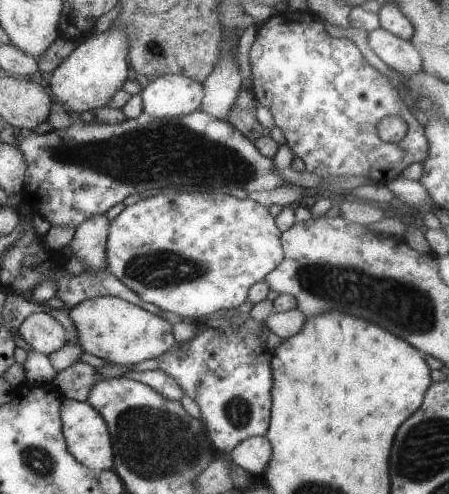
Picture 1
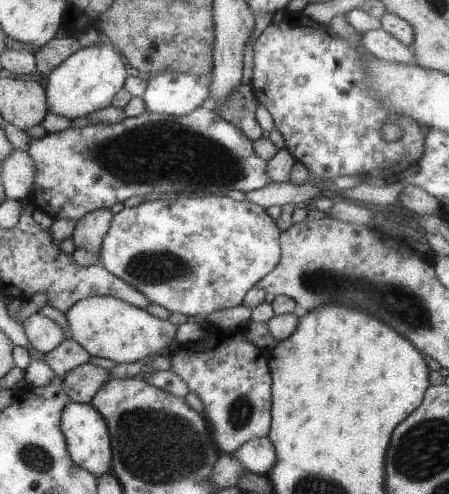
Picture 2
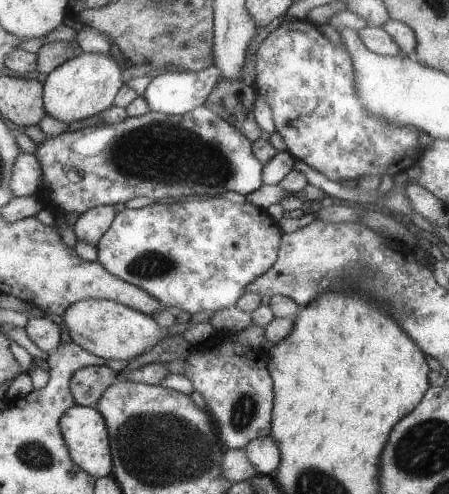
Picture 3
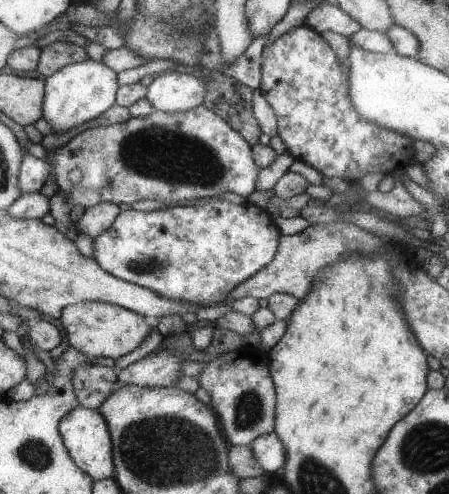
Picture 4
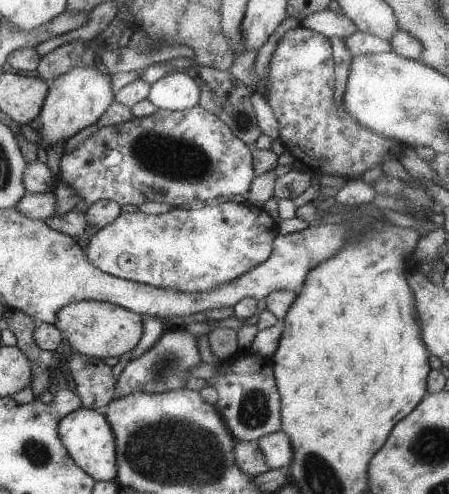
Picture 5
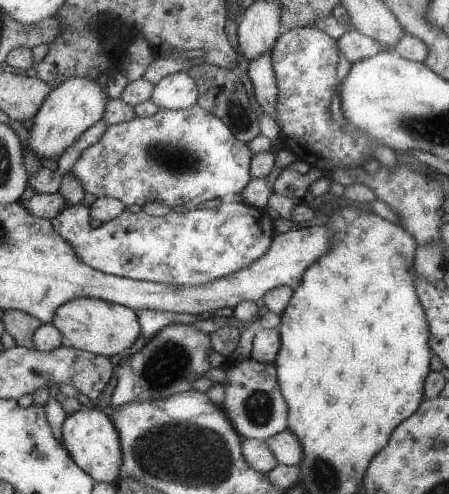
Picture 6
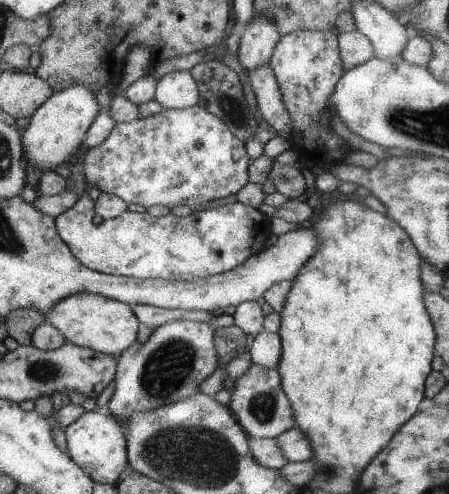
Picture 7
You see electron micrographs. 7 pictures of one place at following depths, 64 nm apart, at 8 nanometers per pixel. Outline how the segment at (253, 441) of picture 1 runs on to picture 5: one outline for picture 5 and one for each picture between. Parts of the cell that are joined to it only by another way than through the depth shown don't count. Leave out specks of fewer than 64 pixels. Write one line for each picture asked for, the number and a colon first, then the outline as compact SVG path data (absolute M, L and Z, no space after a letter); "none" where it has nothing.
2: M253 438L243 442L233 452L233 458L245 468L245 472L251 472L255 476L267 476L275 462L275 450L267 438Z
3: M255 438L247 442L243 448L245 462L253 468L257 476L273 476L279 466L279 450L275 442L267 438Z
4: M271 432L265 436L257 436L251 444L249 444L251 456L257 462L257 466L261 466L261 470L271 476L271 474L279 474L283 460L285 460L285 450L281 440Z
5: M275 432L275 434L269 434L269 436L261 436L257 440L259 444L259 450L263 452L269 468L289 468L291 462L293 462L293 446L291 446L291 440L285 432Z

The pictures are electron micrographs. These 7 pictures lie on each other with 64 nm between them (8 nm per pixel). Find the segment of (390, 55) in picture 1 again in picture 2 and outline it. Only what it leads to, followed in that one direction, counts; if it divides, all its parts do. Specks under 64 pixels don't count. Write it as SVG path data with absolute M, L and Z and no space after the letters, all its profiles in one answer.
M367 30L361 34L361 44L369 50L369 54L377 60L385 60L385 62L393 62L393 64L415 64L415 56L411 46L405 46L403 42L399 42L397 38L393 38L391 34L379 30Z

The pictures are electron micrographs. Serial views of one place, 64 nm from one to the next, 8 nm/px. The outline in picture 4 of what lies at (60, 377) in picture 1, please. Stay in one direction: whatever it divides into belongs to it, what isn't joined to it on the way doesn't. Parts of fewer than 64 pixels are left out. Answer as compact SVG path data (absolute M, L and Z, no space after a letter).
M79 364L73 372L73 390L79 396L79 406L97 410L109 392L117 390L117 372L97 364Z

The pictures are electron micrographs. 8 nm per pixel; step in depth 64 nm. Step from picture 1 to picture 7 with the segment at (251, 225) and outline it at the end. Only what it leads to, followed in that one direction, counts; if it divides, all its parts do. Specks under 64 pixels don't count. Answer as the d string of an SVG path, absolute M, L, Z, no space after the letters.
M87 190L81 194L79 202L75 202L73 208L65 210L61 216L55 218L55 228L61 240L69 246L71 254L89 270L107 274L107 276L119 276L119 278L133 278L133 280L179 280L179 282L193 282L207 276L229 272L231 268L237 268L243 264L249 256L261 252L265 248L265 242L271 236L271 220L257 208L249 208L241 202L223 204L211 210L203 212L191 212L185 218L167 214L163 218L155 218L137 212L125 210L117 218L111 220L95 220L93 216L93 200L87 196Z

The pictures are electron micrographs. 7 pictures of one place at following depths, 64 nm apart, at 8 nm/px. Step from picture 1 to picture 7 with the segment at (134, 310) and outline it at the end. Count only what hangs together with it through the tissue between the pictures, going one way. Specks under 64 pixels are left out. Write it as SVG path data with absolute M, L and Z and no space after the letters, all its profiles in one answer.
M77 292L77 294L69 294L67 298L61 298L45 314L45 322L57 328L63 334L67 344L91 348L95 352L103 352L115 358L135 342L137 326L139 326L139 320L135 318L129 304L105 298L101 294L89 294L89 292Z

